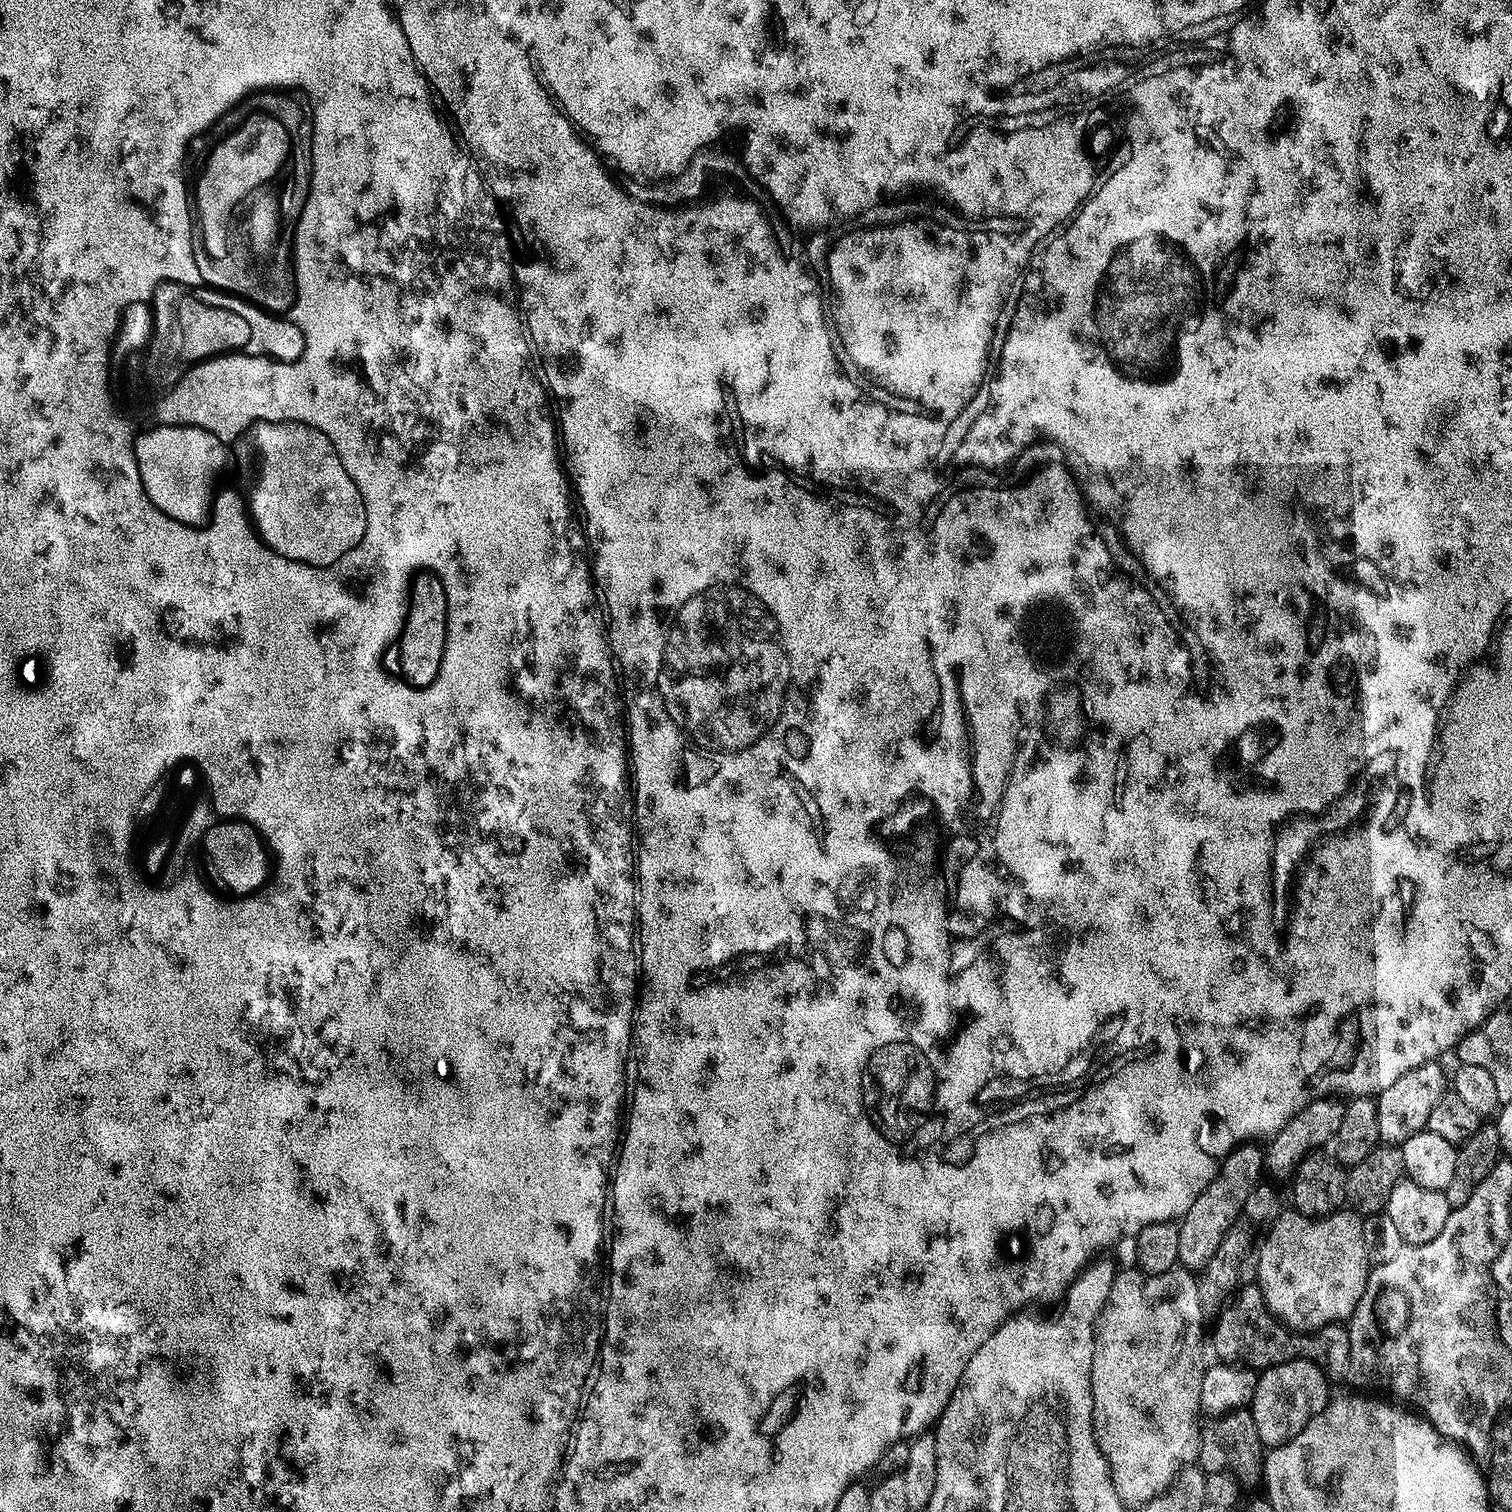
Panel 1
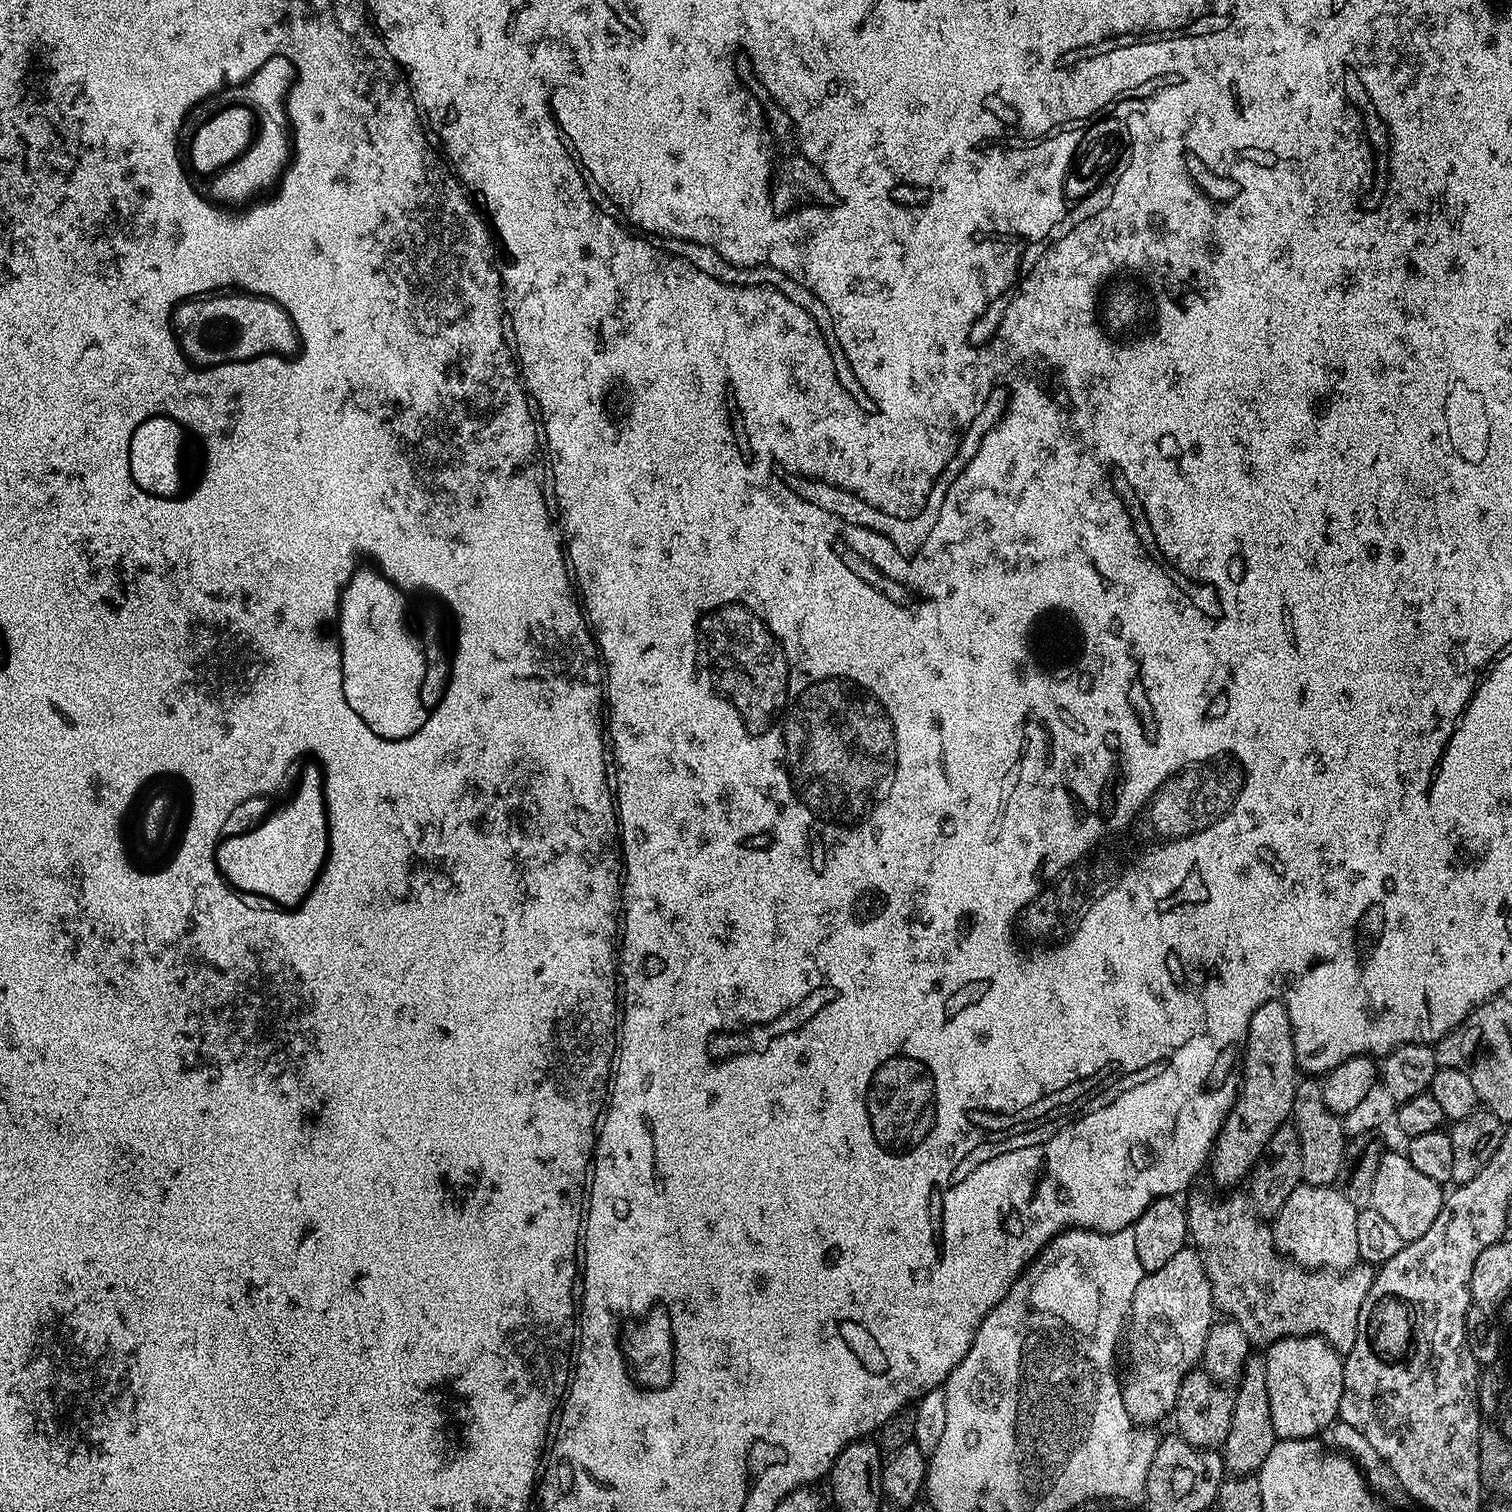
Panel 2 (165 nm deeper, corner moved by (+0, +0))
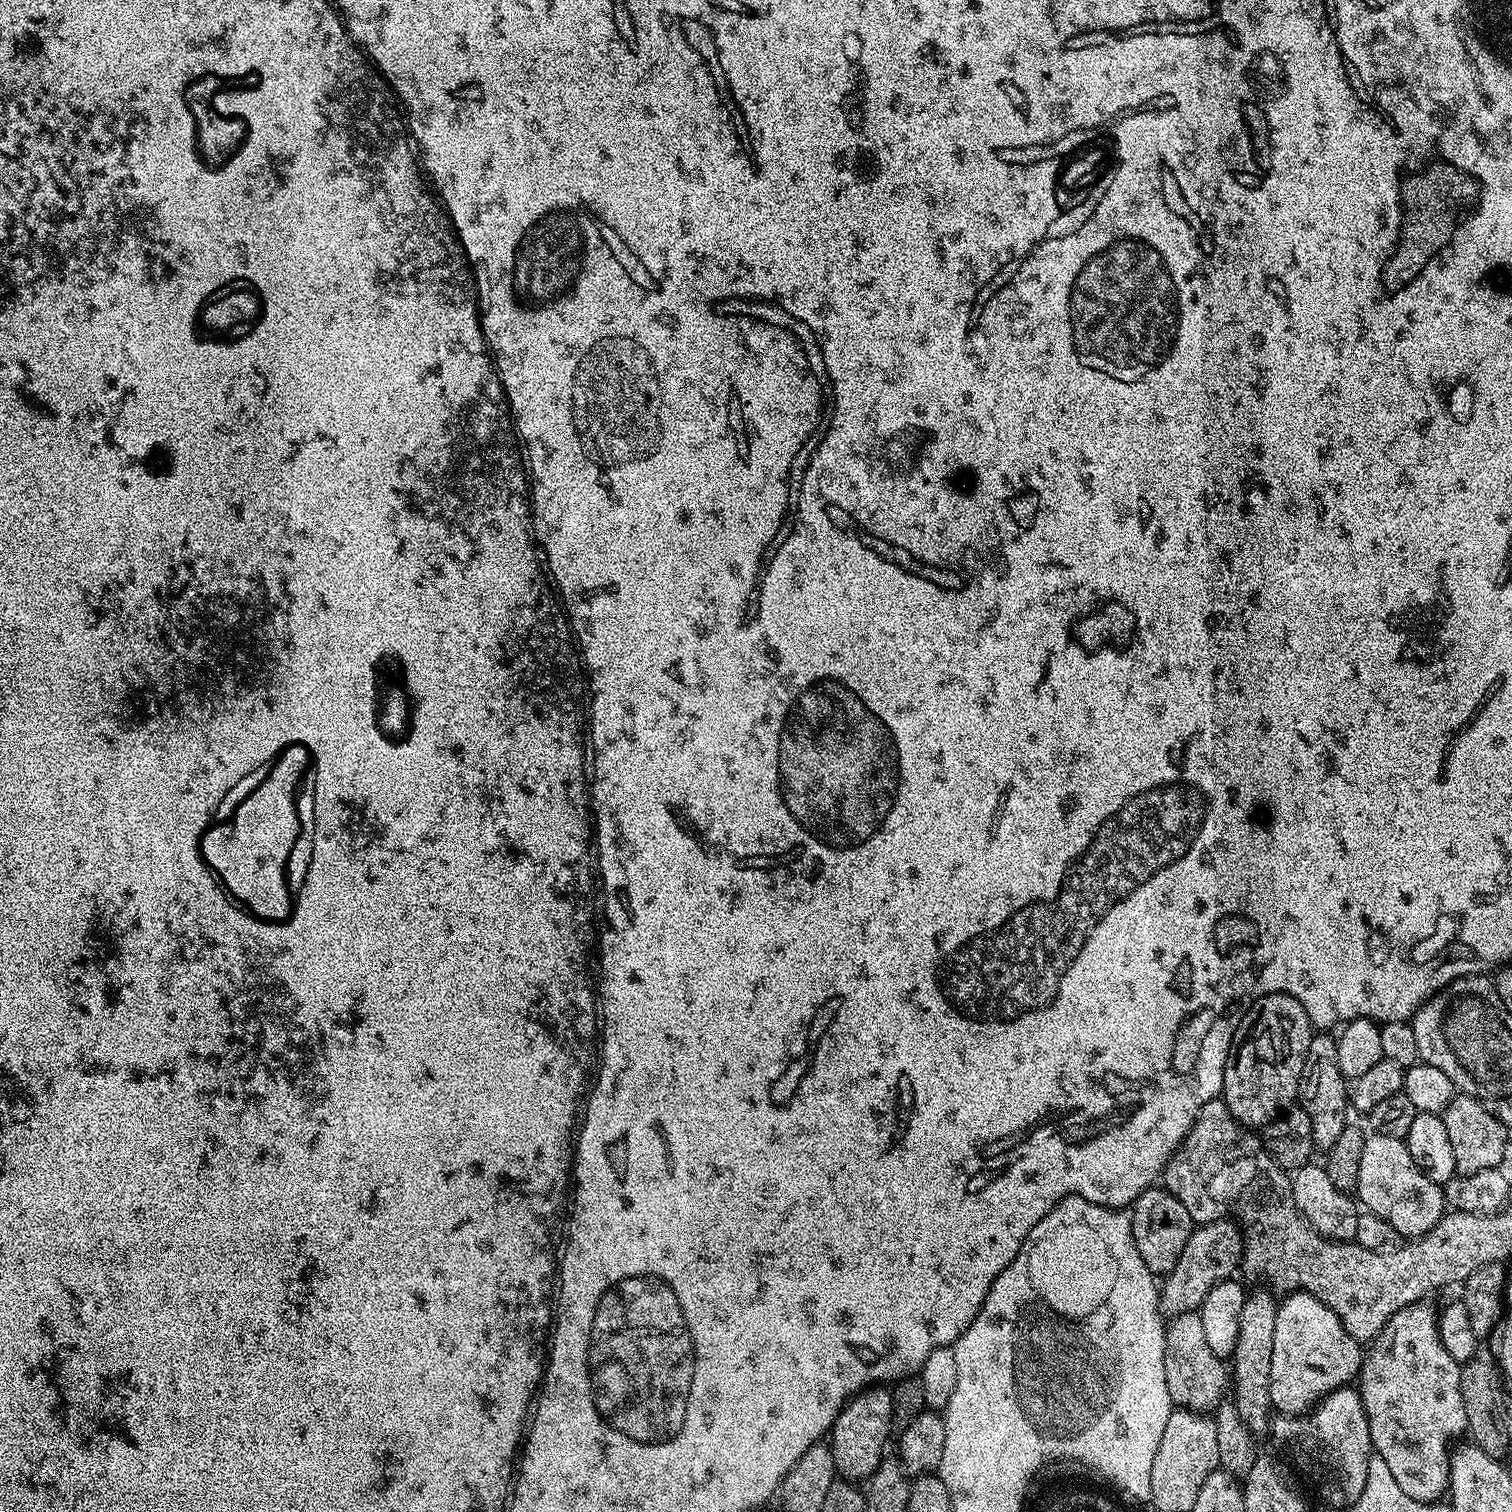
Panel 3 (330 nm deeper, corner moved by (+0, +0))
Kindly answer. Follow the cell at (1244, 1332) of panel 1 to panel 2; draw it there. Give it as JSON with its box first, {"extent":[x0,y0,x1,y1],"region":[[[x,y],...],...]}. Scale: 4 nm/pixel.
{"extent":[1186,1192,1377,1354],"region":[[[1195,1192],[1186,1200],[1188,1230],[1191,1243],[1204,1261],[1204,1273],[1208,1275],[1215,1311],[1235,1322],[1252,1346],[1267,1346],[1291,1336],[1320,1336],[1337,1352],[1347,1354],[1358,1338],[1358,1314],[1362,1302],[1366,1302],[1377,1269],[1371,1264],[1358,1262],[1346,1272],[1305,1270],[1277,1253],[1271,1227],[1256,1215],[1247,1195],[1224,1194],[1221,1200],[1215,1200],[1204,1192]]]}

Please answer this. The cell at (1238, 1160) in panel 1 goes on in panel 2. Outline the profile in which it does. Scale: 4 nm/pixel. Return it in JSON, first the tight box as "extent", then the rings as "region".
{"extent":[1210,1000,1298,1190],"region":[[[1267,1000],[1264,1004],[1254,1009],[1248,1017],[1246,1039],[1242,1045],[1242,1071],[1238,1076],[1238,1091],[1236,1101],[1216,1136],[1210,1153],[1210,1172],[1212,1180],[1220,1190],[1228,1190],[1231,1184],[1236,1184],[1240,1179],[1247,1177],[1260,1161],[1262,1150],[1266,1150],[1266,1142],[1270,1142],[1270,1134],[1278,1130],[1292,1115],[1292,1103],[1298,1083],[1298,1065],[1296,1062],[1296,1042],[1292,1038],[1292,1023],[1288,1011],[1278,1000]]]}

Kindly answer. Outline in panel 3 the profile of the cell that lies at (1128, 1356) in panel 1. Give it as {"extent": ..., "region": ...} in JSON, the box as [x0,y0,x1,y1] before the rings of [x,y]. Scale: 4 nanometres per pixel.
{"extent":[1160,1220,1244,1314],"region":[[[1215,1220],[1193,1227],[1186,1247],[1182,1249],[1182,1258],[1178,1258],[1174,1270],[1163,1277],[1160,1294],[1163,1311],[1168,1314],[1197,1311],[1213,1286],[1229,1279],[1235,1273],[1232,1271],[1241,1267],[1243,1258],[1244,1234],[1235,1220]]]}

